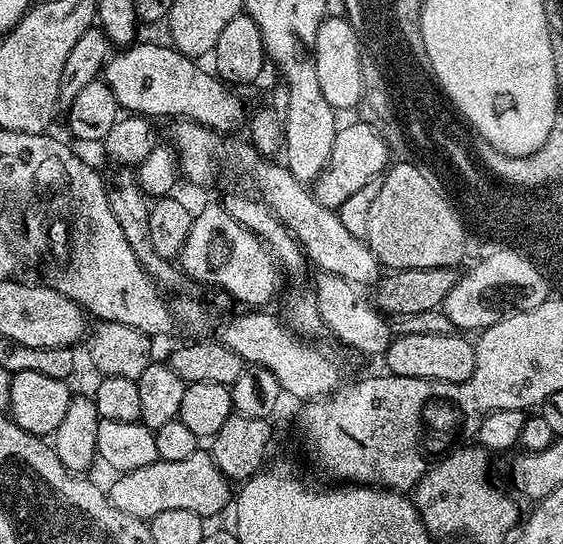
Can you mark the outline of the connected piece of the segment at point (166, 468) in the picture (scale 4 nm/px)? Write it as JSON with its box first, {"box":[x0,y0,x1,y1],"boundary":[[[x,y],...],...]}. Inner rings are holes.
{"box":[108,450,232,522],"boundary":[[[206,450],[196,451],[181,462],[159,459],[152,466],[140,466],[140,470],[121,473],[117,479],[108,488],[116,510],[124,510],[124,514],[132,514],[137,520],[147,522],[156,518],[156,514],[164,514],[164,510],[192,510],[192,514],[211,518],[224,511],[226,503],[232,500],[231,481],[218,469],[213,456]]]}

